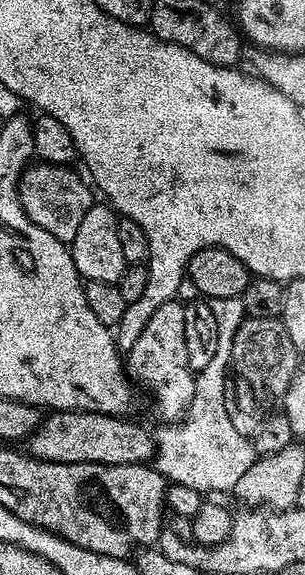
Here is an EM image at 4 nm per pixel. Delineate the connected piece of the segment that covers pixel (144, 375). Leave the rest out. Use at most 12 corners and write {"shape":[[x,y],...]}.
{"shape":[[161,303],[125,372],[143,384],[163,423],[177,422],[193,397],[185,313]]}

